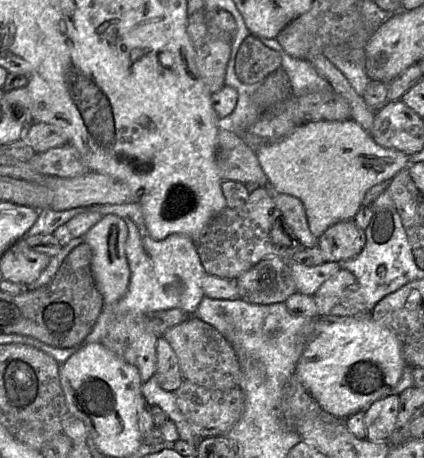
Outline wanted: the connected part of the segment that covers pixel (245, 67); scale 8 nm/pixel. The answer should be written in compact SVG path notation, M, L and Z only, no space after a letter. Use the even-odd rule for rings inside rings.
M254 34L245 38L236 56L236 73L245 83L260 82L281 65L281 55Z

